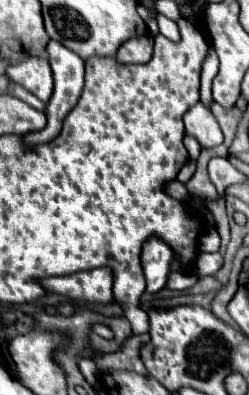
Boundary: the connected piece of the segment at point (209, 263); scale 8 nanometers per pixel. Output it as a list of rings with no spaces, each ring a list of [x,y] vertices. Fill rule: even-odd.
[[[201,252],[197,258],[197,274],[199,276],[213,276],[219,272],[219,268],[223,266],[223,256],[211,254],[211,252]]]

